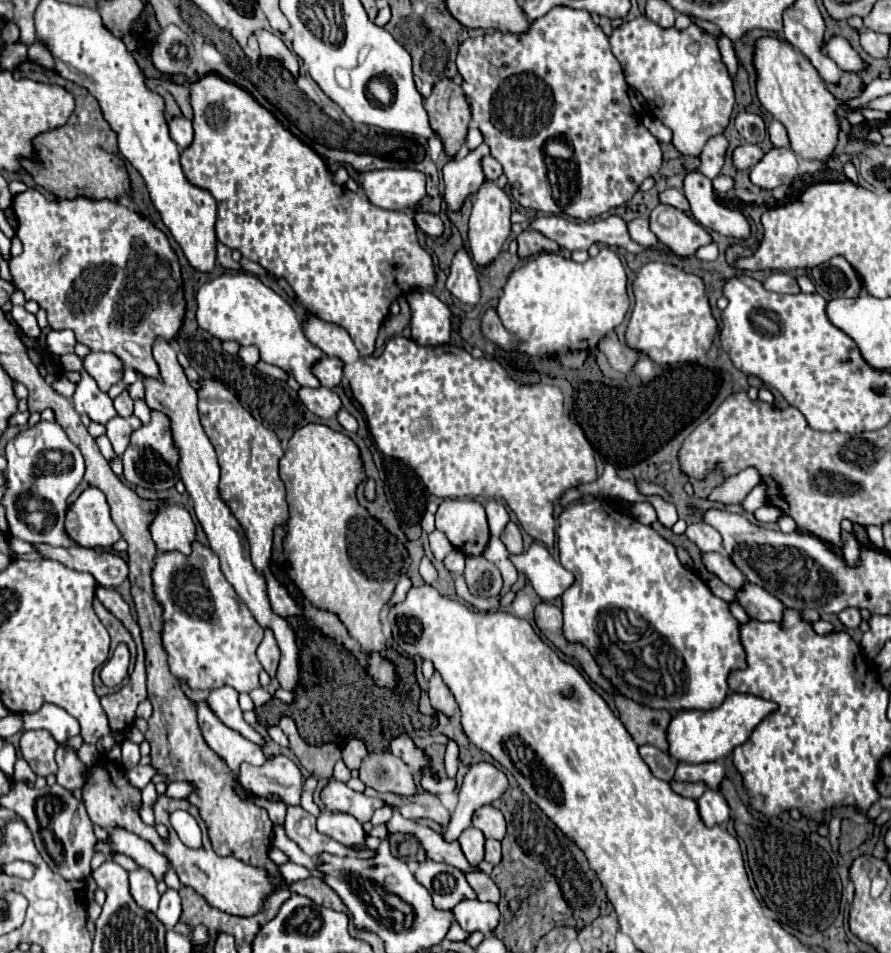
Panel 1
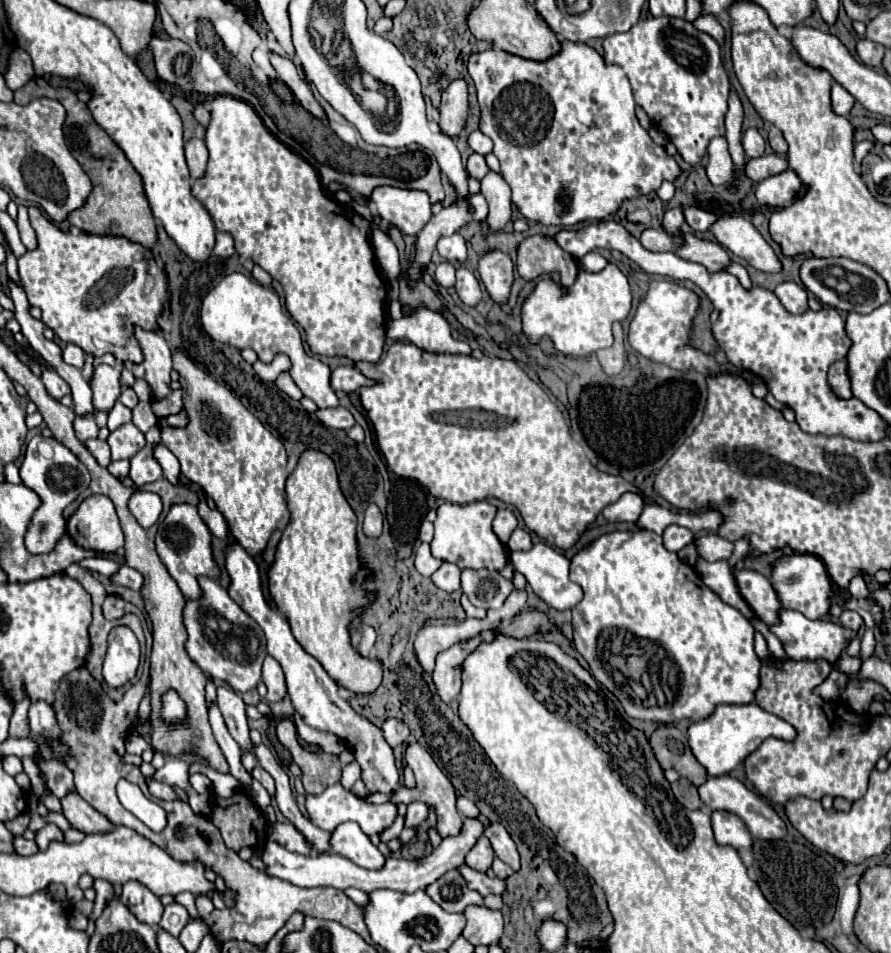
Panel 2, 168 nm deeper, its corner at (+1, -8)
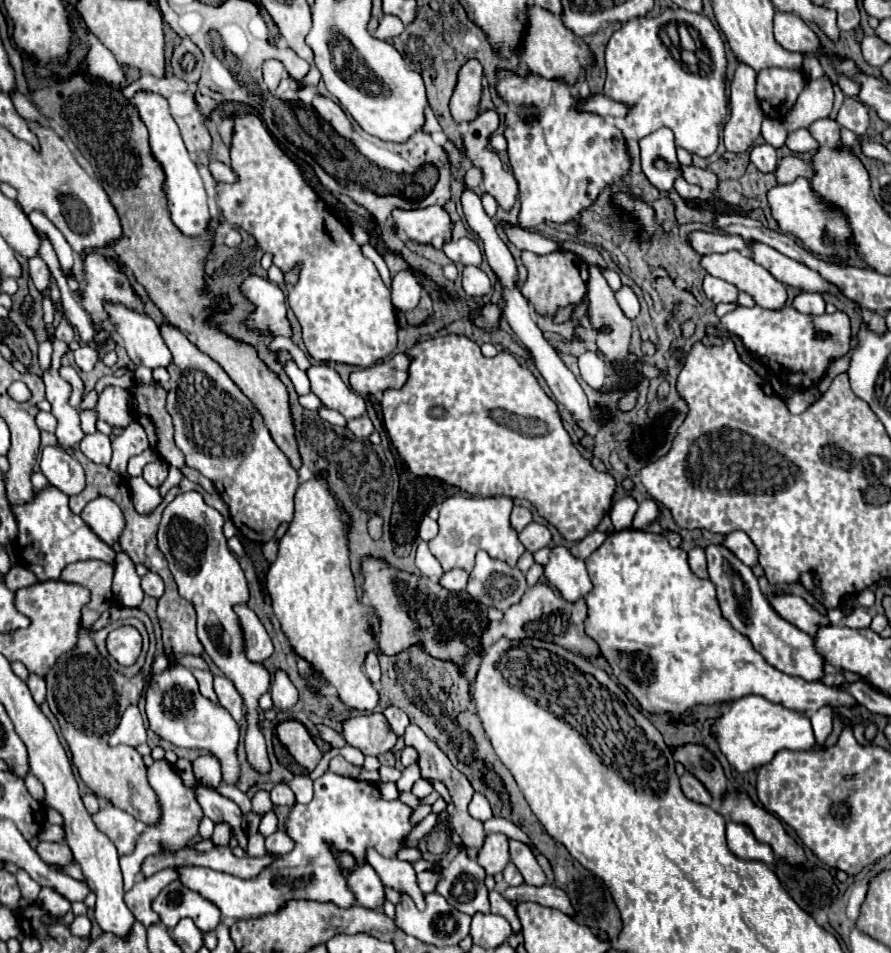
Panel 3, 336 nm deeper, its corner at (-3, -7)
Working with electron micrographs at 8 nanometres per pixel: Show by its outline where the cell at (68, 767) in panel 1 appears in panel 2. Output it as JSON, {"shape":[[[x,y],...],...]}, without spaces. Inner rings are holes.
{"shape":[[[70,792],[66,798],[62,798],[62,810],[66,820],[84,834],[106,834],[114,830],[114,824],[106,816],[98,814],[76,792]]]}

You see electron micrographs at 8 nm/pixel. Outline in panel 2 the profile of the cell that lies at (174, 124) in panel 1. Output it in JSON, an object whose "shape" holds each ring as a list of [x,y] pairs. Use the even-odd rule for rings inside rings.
{"shape":[[[192,138],[190,142],[186,142],[186,162],[190,168],[192,180],[198,180],[204,176],[206,162],[208,162],[208,148],[202,140]]]}

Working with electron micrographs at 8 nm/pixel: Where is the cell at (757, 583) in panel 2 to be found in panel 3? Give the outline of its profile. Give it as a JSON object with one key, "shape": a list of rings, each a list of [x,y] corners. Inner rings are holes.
{"shape":[[[770,593],[766,595],[772,609],[784,617],[788,623],[792,623],[794,627],[798,627],[800,631],[814,635],[816,627],[820,623],[828,623],[826,615],[820,615],[816,609],[812,609],[802,597],[798,595],[778,595],[778,593]]]}

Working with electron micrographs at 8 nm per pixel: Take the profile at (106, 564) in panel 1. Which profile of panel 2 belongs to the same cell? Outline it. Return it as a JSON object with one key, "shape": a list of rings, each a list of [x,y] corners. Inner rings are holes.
{"shape":[[[126,564],[120,568],[120,572],[116,574],[116,576],[112,576],[112,580],[116,582],[116,584],[122,584],[122,586],[128,586],[128,588],[132,588],[132,590],[140,590],[142,588],[142,584],[144,584],[144,576],[140,574],[140,572],[136,572],[134,568],[128,568]]]}

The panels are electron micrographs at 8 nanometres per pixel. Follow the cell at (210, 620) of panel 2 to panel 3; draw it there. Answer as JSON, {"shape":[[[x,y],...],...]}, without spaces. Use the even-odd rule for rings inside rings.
{"shape":[[[236,605],[236,615],[240,619],[248,659],[252,659],[252,663],[264,663],[274,651],[264,625],[256,617],[256,613],[250,611],[246,605]]]}

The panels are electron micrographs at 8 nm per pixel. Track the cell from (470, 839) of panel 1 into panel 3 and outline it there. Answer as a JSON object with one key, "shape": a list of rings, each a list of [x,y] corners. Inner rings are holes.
{"shape":[[[486,835],[486,841],[482,849],[478,851],[478,863],[484,867],[486,875],[500,873],[508,861],[510,861],[508,837],[506,835]]]}

